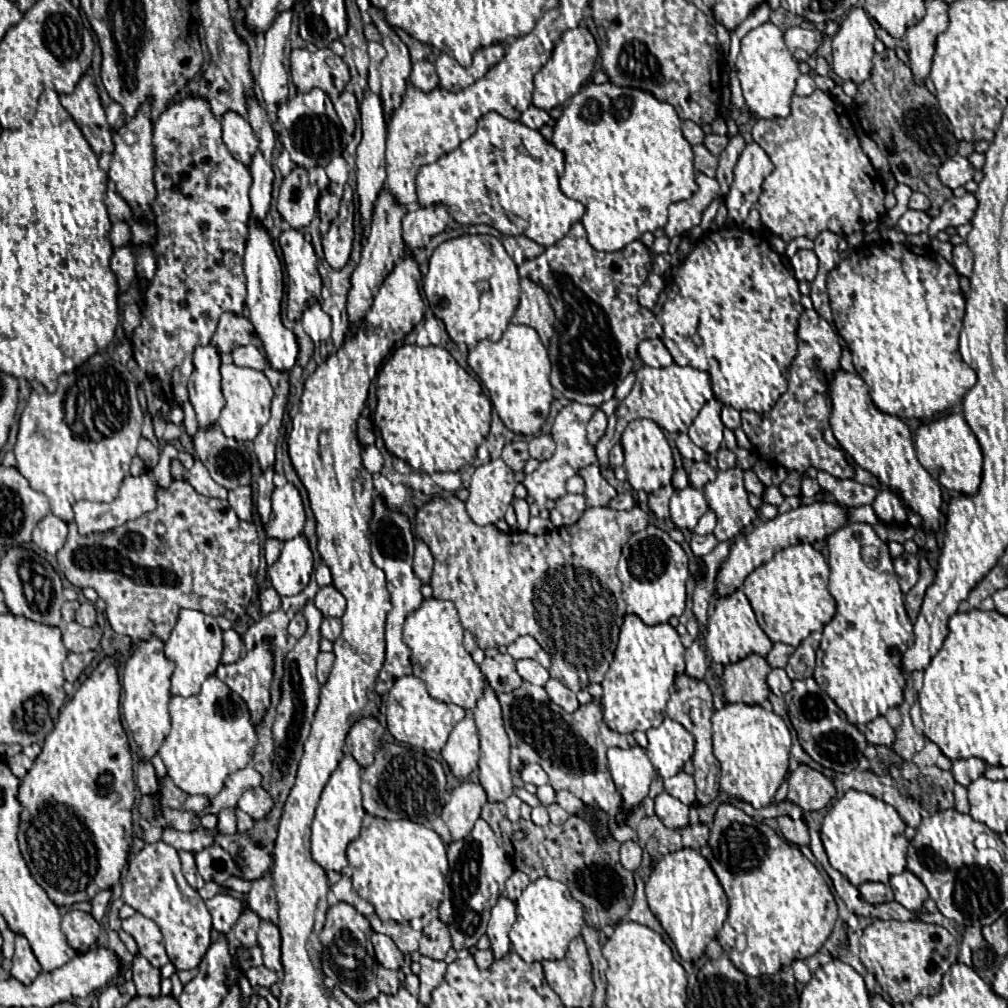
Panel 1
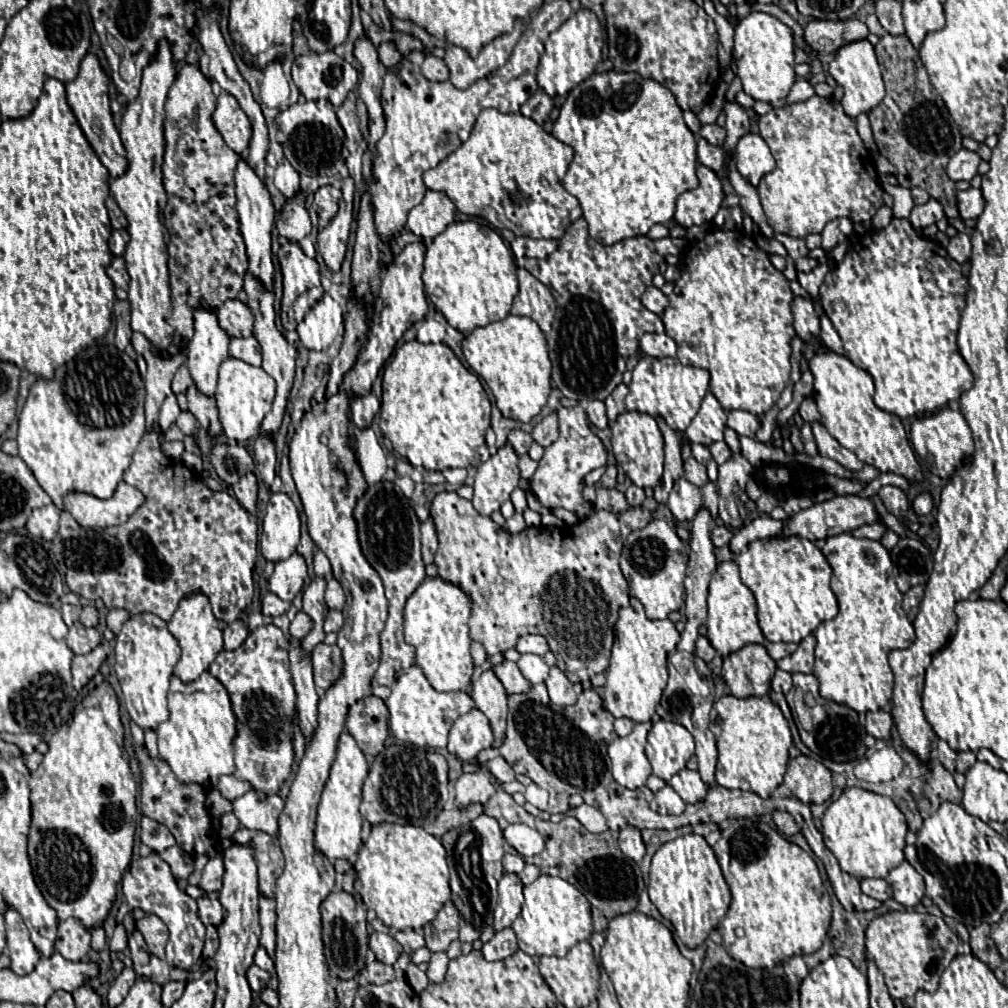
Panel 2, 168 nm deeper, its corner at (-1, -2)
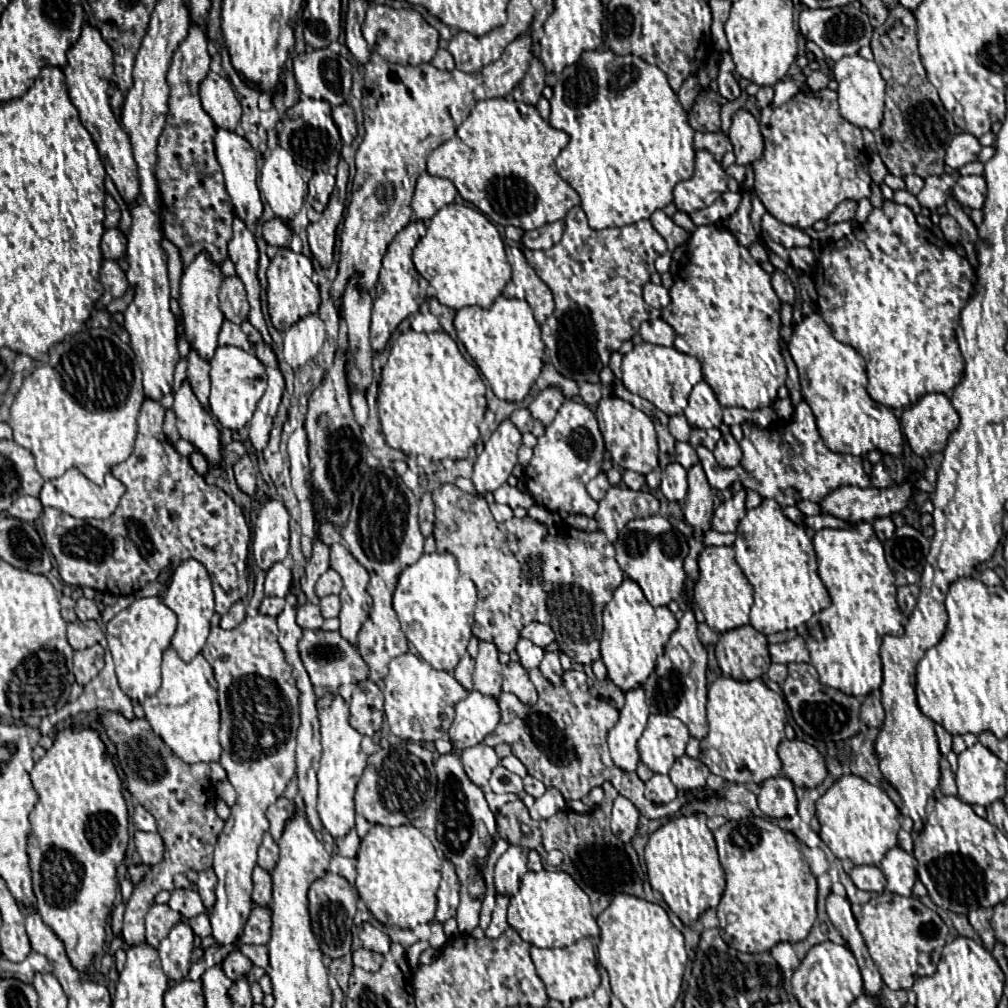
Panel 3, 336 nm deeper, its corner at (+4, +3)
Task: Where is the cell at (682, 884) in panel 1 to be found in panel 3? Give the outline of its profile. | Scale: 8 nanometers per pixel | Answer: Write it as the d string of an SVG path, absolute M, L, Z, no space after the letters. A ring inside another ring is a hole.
M695 813L689 817L675 817L657 829L647 841L645 865L651 887L663 895L663 901L683 925L693 925L707 909L719 905L725 891L725 875L705 815Z

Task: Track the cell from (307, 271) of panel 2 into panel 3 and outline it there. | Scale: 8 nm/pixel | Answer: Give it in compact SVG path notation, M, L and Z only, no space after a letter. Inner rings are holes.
M289 247L277 249L271 265L267 269L267 303L269 303L269 317L275 329L285 331L301 317L315 313L319 309L319 289L311 281L313 263L303 253L293 253Z

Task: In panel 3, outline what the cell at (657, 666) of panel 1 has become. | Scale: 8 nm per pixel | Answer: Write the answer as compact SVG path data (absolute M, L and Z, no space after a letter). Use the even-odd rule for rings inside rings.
M625 579L613 593L613 599L603 609L603 639L601 659L607 667L609 681L623 693L645 685L649 675L657 667L657 657L663 655L671 633L677 629L677 619L667 607L651 607L639 585Z

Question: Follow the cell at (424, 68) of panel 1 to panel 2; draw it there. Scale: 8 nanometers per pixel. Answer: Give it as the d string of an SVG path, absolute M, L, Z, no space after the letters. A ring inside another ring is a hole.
M428 54L422 62L422 74L434 82L442 82L442 80L448 80L450 72L448 72L448 66L442 58L436 58L432 54Z

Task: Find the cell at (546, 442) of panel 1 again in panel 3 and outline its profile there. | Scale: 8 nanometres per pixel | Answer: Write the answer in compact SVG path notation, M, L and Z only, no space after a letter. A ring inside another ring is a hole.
M549 387L549 389L541 391L537 399L531 401L529 411L531 411L535 421L543 423L543 427L549 427L553 423L553 417L557 415L563 401L565 401L565 397L561 395L561 391L555 389L555 387Z

